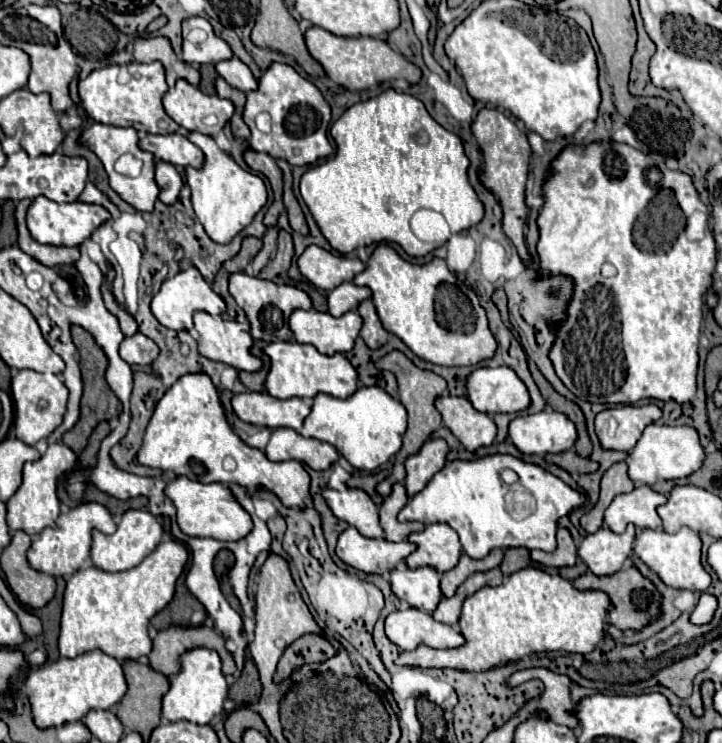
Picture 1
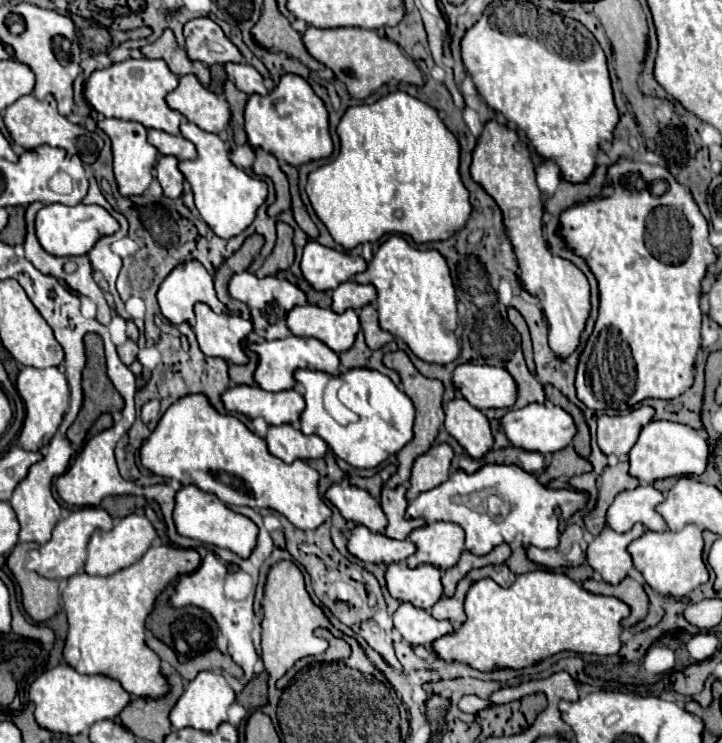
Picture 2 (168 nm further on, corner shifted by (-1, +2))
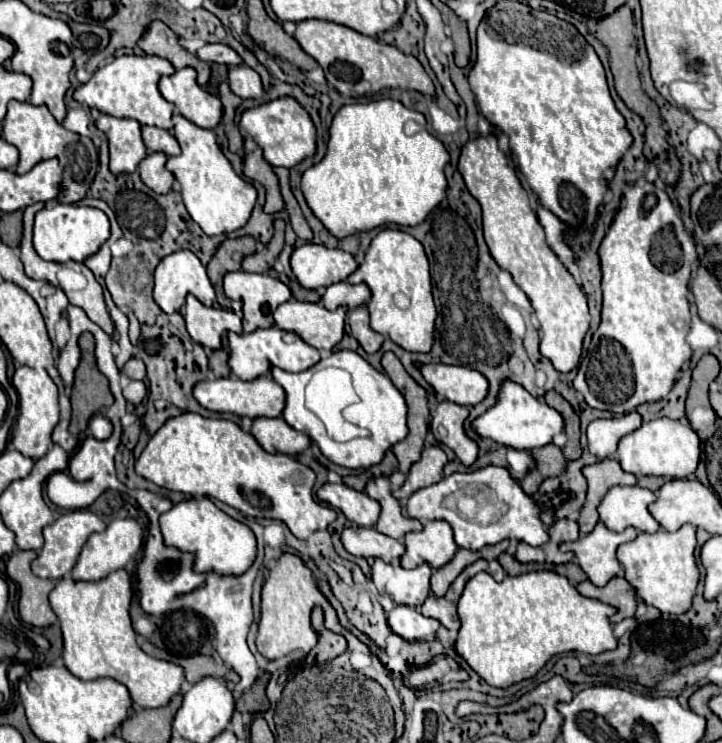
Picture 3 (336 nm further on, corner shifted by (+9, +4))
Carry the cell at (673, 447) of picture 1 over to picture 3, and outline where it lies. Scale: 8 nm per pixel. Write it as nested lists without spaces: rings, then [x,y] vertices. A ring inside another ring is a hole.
[[[656,418],[644,422],[638,430],[620,440],[618,462],[626,472],[634,474],[636,478],[640,476],[686,478],[696,470],[700,462],[700,440],[690,426],[670,418]]]

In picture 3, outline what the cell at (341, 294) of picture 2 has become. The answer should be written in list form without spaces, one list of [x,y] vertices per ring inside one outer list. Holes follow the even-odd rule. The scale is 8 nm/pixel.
[[[336,282],[326,288],[322,296],[322,304],[328,310],[336,310],[338,306],[352,310],[370,300],[370,290],[364,284],[348,284],[348,282]]]

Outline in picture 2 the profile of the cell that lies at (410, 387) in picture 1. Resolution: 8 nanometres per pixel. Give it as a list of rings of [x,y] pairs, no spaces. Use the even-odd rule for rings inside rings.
[[[398,350],[398,352],[390,352],[384,356],[384,366],[396,370],[400,374],[400,380],[402,380],[402,390],[410,396],[410,400],[414,402],[414,408],[416,408],[416,420],[414,420],[414,440],[410,440],[410,444],[406,444],[406,448],[402,448],[398,452],[398,472],[396,476],[390,480],[390,484],[404,484],[408,482],[410,478],[410,470],[412,470],[412,464],[418,456],[422,456],[424,452],[430,450],[432,442],[436,440],[438,436],[438,428],[442,426],[444,422],[444,410],[442,410],[442,394],[444,394],[444,386],[440,380],[430,380],[426,376],[422,376],[414,364],[410,362],[408,354]]]

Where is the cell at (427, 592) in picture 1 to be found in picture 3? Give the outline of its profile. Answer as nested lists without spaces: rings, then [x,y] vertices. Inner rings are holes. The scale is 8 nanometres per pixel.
[[[376,558],[372,564],[372,582],[376,590],[382,596],[388,596],[394,604],[418,608],[430,594],[430,566],[420,564],[406,570]]]

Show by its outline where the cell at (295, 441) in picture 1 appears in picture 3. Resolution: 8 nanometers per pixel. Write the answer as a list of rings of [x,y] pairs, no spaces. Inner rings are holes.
[[[256,418],[252,424],[252,436],[270,454],[296,456],[310,448],[310,438],[292,430],[284,418]]]

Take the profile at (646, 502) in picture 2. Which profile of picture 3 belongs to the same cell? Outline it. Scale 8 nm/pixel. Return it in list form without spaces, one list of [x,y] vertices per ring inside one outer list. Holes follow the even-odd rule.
[[[614,486],[600,502],[600,522],[612,530],[622,532],[634,526],[640,532],[656,532],[660,524],[648,512],[648,504],[656,500],[656,494],[640,486]]]

